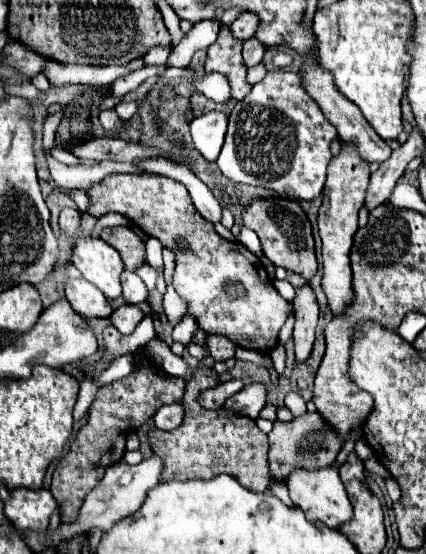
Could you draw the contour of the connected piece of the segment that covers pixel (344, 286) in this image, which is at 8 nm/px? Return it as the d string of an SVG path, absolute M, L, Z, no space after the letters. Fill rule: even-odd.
M343 146L341 154L335 156L327 170L327 182L323 190L323 206L319 208L319 236L323 240L323 292L329 300L329 308L333 316L343 318L345 310L353 304L353 284L351 284L351 266L349 266L349 250L353 244L353 236L359 228L357 212L365 202L365 192L369 186L369 164L363 162L355 148Z

